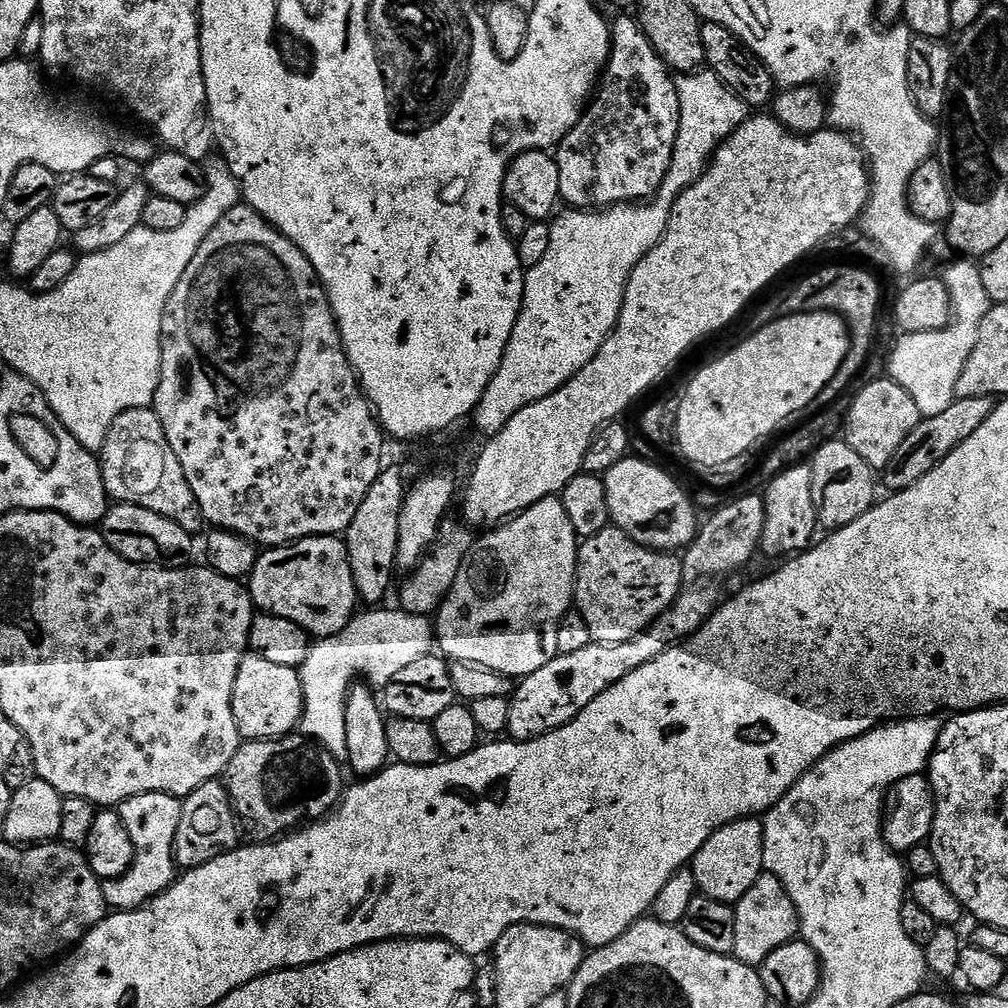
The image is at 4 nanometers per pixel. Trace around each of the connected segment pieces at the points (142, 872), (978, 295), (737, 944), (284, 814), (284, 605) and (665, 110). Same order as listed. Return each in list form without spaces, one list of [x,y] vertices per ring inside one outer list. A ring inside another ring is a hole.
[[[151,792],[150,794],[138,794],[134,798],[124,800],[118,805],[118,811],[122,822],[126,822],[126,830],[130,830],[130,842],[134,842],[134,862],[130,870],[122,878],[117,880],[105,880],[104,902],[109,909],[118,912],[132,912],[136,908],[142,908],[149,904],[156,896],[163,894],[168,887],[176,883],[178,879],[178,865],[174,854],[174,834],[178,834],[178,822],[180,821],[181,801],[177,797],[165,792]]]
[[[968,258],[957,261],[942,273],[948,296],[952,299],[953,317],[948,327],[926,334],[901,335],[888,364],[891,379],[914,398],[921,417],[942,414],[946,406],[957,400],[958,374],[962,374],[962,366],[966,366],[966,358],[970,358],[970,350],[974,350],[974,342],[978,342],[978,326],[982,326],[982,318],[986,318],[993,306],[992,299],[982,287],[979,267]]]
[[[764,872],[742,894],[742,898],[735,904],[736,913],[734,914],[734,955],[736,959],[744,964],[758,966],[778,950],[778,946],[786,946],[790,941],[800,936],[800,919],[798,910],[786,894],[782,882],[774,878],[774,874]]]
[[[300,734],[279,740],[249,740],[241,743],[240,749],[234,754],[234,758],[228,767],[226,773],[226,787],[232,796],[232,803],[236,809],[238,823],[242,829],[243,835],[256,842],[271,842],[281,839],[285,834],[291,834],[297,831],[301,826],[307,826],[315,821],[325,819],[325,817],[341,803],[342,797],[346,791],[346,783],[344,784],[344,776],[340,773],[340,768],[342,768],[341,761],[333,758],[332,755],[320,744],[317,744],[315,740],[309,740]]]
[[[311,536],[282,548],[261,551],[246,587],[260,612],[286,618],[312,638],[336,636],[357,615],[358,597],[348,548],[340,536]]]
[[[628,14],[617,16],[620,17],[616,21],[613,19],[610,24],[612,49],[598,87],[585,107],[584,115],[554,149],[561,201],[576,210],[603,210],[614,204],[651,200],[666,178],[666,170],[674,154],[674,142],[678,138],[680,95],[673,73],[654,46],[650,46],[650,38],[646,38],[640,29],[640,21]]]

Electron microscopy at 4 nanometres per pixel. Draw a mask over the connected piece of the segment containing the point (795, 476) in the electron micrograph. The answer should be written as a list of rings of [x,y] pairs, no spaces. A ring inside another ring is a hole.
[[[803,463],[796,465],[795,468],[787,468],[782,474],[773,476],[767,488],[768,492],[763,493],[766,522],[760,539],[760,552],[768,556],[791,558],[808,551],[817,539],[816,532],[818,533],[811,467]]]

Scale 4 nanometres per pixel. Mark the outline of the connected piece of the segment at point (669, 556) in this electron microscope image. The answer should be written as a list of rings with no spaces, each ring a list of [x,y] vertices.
[[[609,526],[602,534],[587,537],[576,550],[576,587],[574,589],[574,608],[590,626],[593,644],[617,644],[630,642],[638,634],[645,632],[661,614],[675,602],[685,587],[681,557],[671,552],[655,552],[642,546],[622,531]]]

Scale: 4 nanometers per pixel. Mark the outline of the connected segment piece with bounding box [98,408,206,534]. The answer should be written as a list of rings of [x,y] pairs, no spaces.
[[[135,408],[120,414],[114,420],[114,426],[110,426],[110,434],[106,438],[104,447],[98,453],[98,459],[104,485],[113,501],[142,506],[146,510],[154,510],[154,514],[162,514],[166,518],[178,522],[178,526],[182,526],[182,530],[193,534],[205,531],[206,521],[194,498],[194,490],[190,490],[190,482],[186,482],[182,462],[178,462],[174,450],[170,450],[166,430],[162,430],[162,422],[152,408]]]

